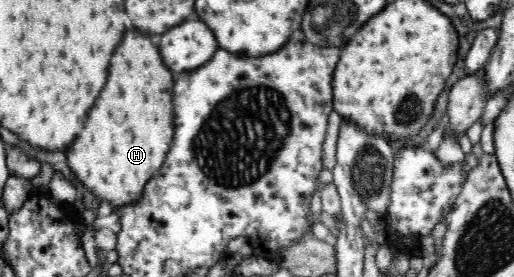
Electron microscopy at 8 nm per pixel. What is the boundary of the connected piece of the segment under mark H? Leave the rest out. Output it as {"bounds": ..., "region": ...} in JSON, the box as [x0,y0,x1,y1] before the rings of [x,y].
{"bounds":[67,30,174,212],"region":[[[129,30],[121,48],[113,54],[109,82],[101,92],[101,100],[93,106],[93,114],[85,124],[85,132],[77,138],[77,146],[67,154],[73,182],[77,180],[74,184],[81,184],[95,200],[107,202],[113,212],[139,206],[145,185],[163,166],[174,139],[171,96],[173,80],[161,64],[159,50],[147,36]]]}

